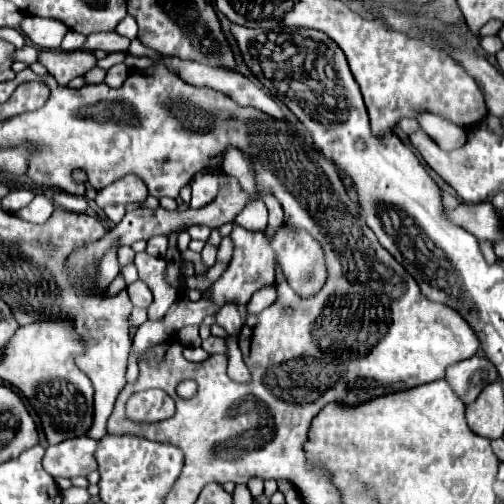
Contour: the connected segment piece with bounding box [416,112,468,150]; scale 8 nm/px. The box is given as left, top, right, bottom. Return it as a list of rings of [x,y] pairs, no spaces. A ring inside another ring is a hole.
[[[420,112],[416,116],[416,120],[422,126],[422,130],[428,132],[430,138],[436,140],[436,144],[442,150],[454,150],[458,144],[462,144],[466,140],[468,132],[444,116],[438,116],[432,112]]]

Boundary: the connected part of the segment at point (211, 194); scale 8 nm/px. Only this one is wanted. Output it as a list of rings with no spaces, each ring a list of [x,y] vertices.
[[[202,170],[192,178],[190,208],[202,208],[202,206],[208,206],[210,202],[214,202],[216,194],[218,194],[218,176],[220,174],[222,174],[220,170]]]

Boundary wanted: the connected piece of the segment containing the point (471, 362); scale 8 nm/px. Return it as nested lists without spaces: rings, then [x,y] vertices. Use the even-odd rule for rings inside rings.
[[[472,356],[450,366],[446,370],[446,380],[452,390],[464,400],[464,404],[470,404],[488,384],[498,380],[498,370],[488,358]]]

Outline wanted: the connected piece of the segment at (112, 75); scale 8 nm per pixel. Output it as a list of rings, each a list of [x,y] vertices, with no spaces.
[[[116,64],[112,68],[106,70],[106,78],[104,78],[104,84],[108,84],[110,88],[118,88],[124,84],[126,76],[128,76],[128,66],[126,64]]]

